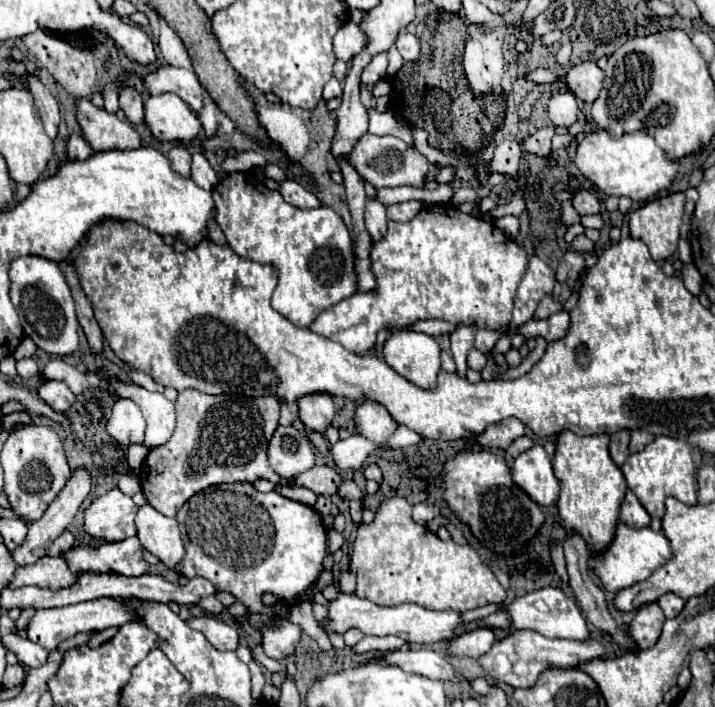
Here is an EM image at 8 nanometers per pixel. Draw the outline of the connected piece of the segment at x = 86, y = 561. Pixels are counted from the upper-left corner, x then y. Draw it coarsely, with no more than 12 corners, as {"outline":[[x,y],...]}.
{"outline":[[137,537],[63,555],[73,573],[149,573]]}

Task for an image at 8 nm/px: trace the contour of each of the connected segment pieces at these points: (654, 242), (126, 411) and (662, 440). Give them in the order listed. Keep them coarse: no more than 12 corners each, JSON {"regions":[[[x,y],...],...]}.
{"regions":[[[685,193],[631,211],[631,237],[653,261],[675,251]],[[119,399],[107,431],[119,445],[143,443],[145,417],[135,401]],[[658,436],[621,465],[651,517],[697,503],[692,449]]]}

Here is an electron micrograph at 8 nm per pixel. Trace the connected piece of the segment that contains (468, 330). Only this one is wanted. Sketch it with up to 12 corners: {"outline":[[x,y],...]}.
{"outline":[[475,325],[451,333],[451,353],[459,377],[467,373],[465,357],[473,347]]}

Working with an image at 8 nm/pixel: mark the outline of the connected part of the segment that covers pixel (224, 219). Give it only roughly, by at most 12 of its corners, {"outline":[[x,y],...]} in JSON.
{"outline":[[253,173],[213,187],[229,247],[279,269],[297,327],[357,293],[329,207],[297,209]]}

